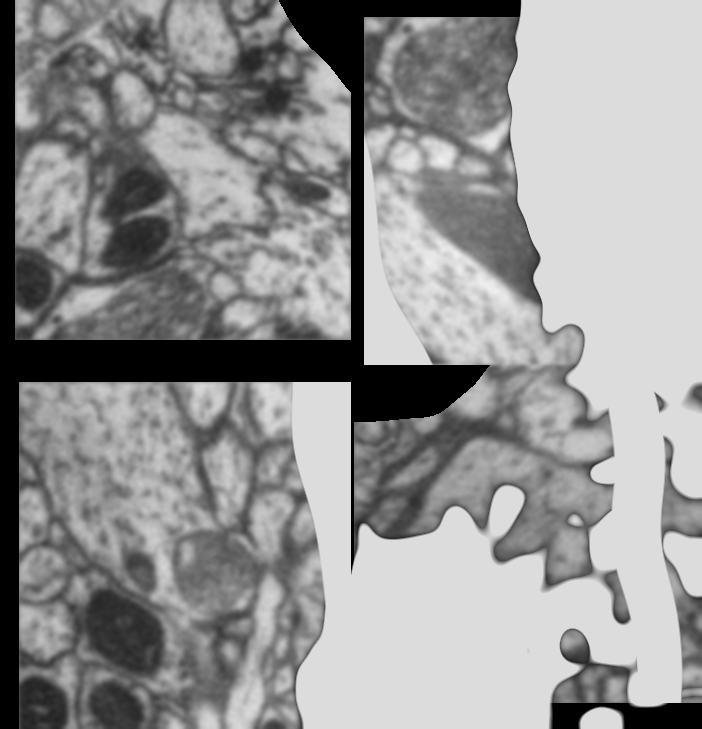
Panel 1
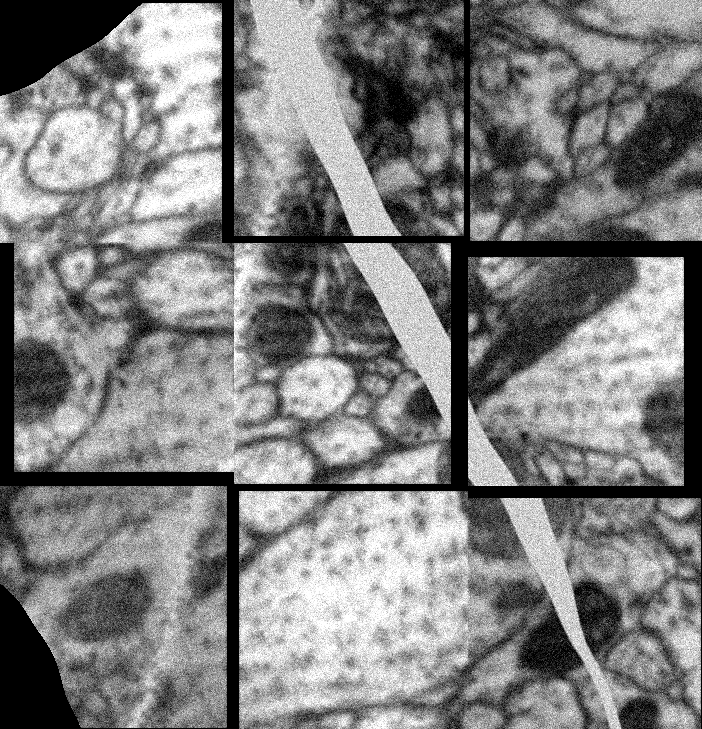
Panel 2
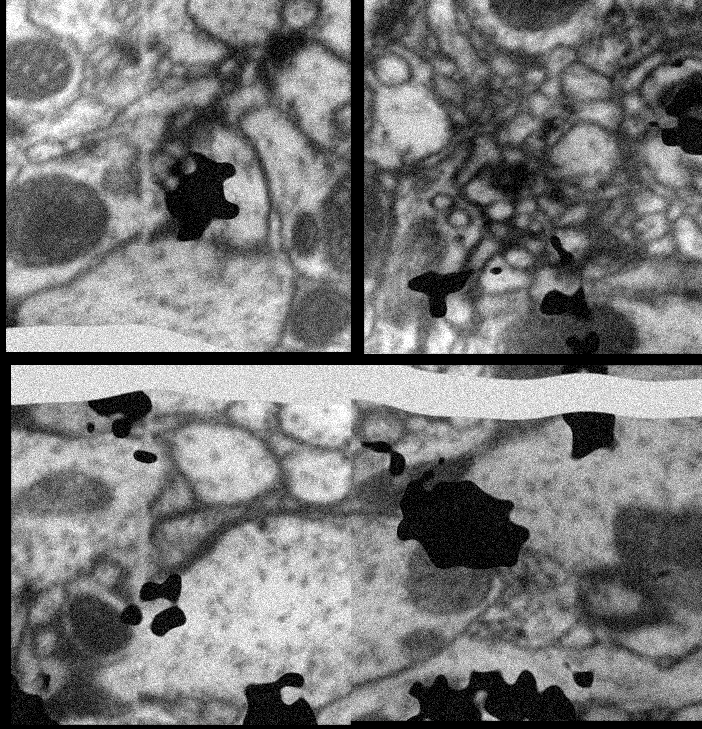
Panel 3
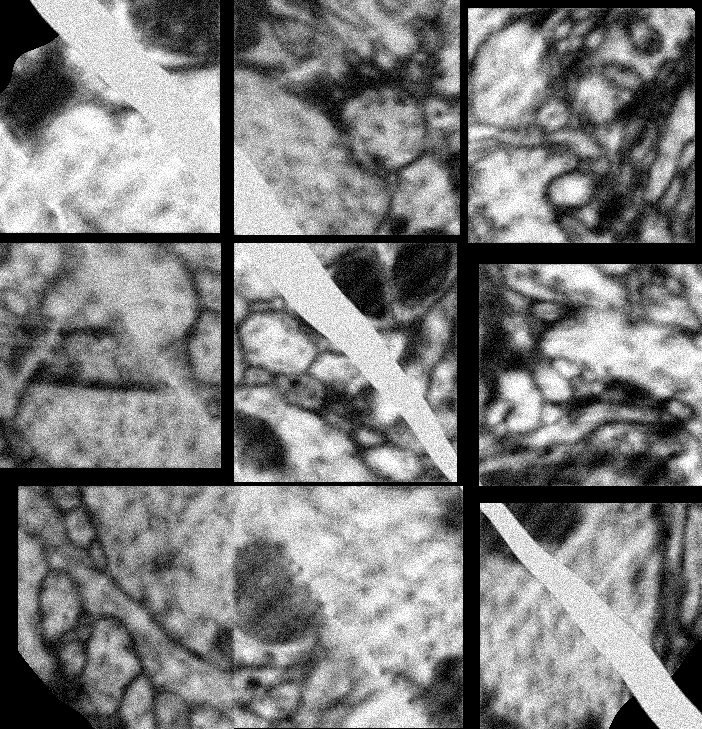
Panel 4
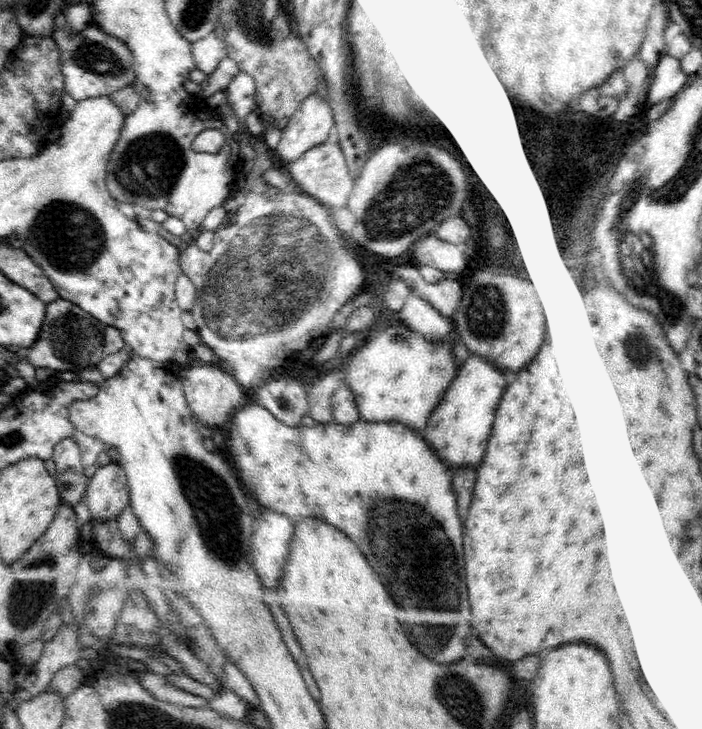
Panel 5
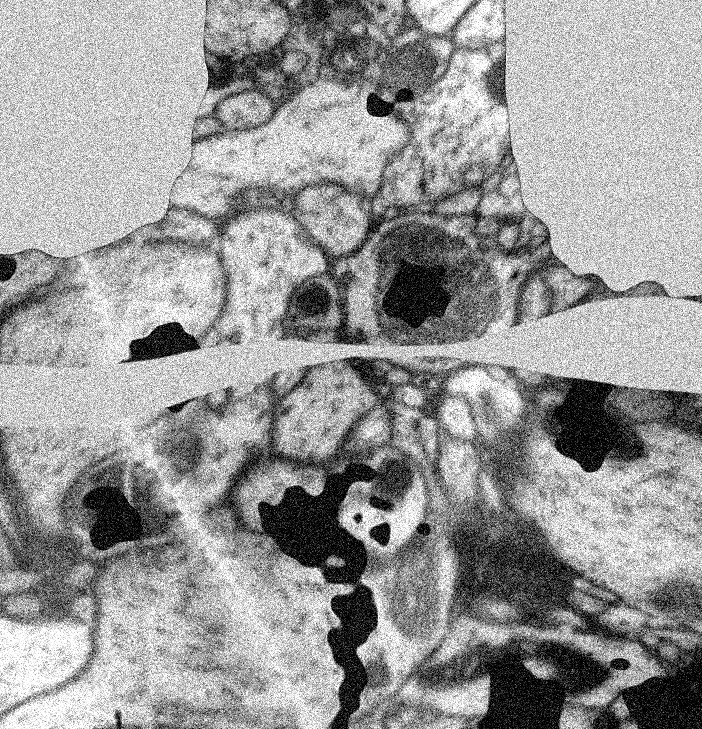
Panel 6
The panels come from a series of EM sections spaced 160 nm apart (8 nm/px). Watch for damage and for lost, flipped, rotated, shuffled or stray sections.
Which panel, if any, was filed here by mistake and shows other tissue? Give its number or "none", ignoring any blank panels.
none

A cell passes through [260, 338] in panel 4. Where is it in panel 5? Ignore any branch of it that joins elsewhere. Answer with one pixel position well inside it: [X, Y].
[397, 376]

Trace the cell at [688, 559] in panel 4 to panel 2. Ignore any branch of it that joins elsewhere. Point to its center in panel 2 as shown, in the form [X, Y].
[626, 118]

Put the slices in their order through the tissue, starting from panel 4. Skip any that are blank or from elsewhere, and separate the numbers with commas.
4, 3, 2, 1, 6, 5

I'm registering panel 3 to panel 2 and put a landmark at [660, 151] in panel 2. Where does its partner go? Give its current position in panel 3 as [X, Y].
[701, 277]

